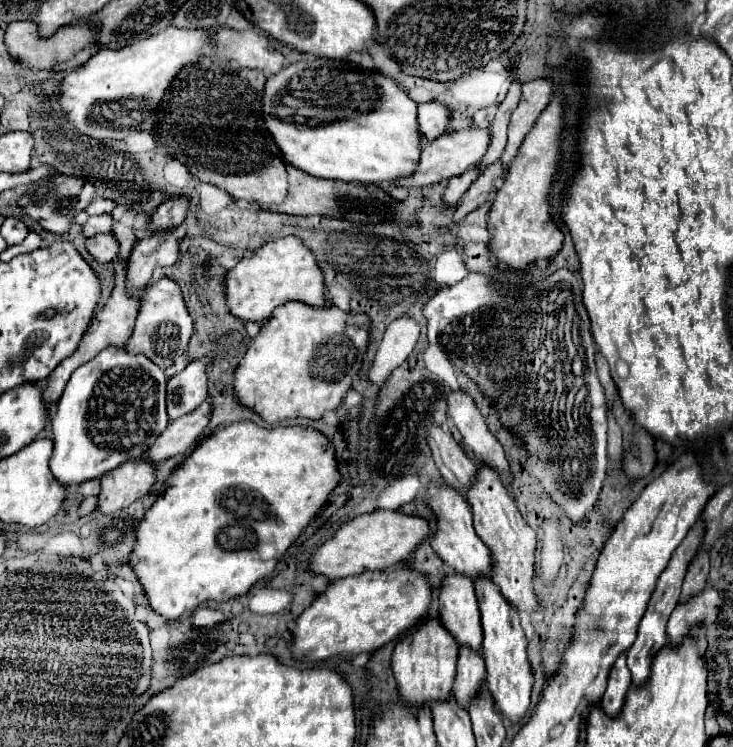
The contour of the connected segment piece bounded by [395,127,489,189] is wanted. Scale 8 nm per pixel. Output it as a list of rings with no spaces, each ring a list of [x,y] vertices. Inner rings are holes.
[[[467,127],[455,133],[447,133],[445,137],[435,139],[433,143],[427,143],[421,151],[421,161],[419,161],[419,169],[415,175],[407,177],[407,179],[399,179],[395,181],[395,185],[399,187],[425,187],[425,185],[435,185],[439,181],[451,179],[453,175],[461,175],[467,169],[479,165],[481,157],[485,157],[489,149],[489,129],[477,129],[477,127]]]

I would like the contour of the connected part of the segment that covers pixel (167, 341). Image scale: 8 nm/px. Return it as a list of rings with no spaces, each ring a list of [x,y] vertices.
[[[163,277],[159,283],[147,285],[141,299],[143,301],[135,323],[135,331],[127,341],[125,349],[129,353],[143,353],[155,365],[159,365],[161,369],[167,369],[187,347],[189,337],[193,333],[193,319],[185,307],[185,299],[181,297],[181,287],[173,279]]]

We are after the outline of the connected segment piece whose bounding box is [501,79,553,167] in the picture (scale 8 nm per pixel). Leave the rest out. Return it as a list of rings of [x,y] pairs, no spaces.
[[[531,79],[523,85],[523,95],[517,105],[517,109],[511,115],[509,123],[509,141],[505,147],[505,153],[501,157],[503,167],[511,163],[511,159],[517,155],[525,135],[535,125],[541,111],[547,107],[553,93],[553,81],[551,79]]]

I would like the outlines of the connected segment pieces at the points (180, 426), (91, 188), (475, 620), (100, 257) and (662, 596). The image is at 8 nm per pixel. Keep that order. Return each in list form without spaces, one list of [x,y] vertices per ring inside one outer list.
[[[207,399],[197,409],[193,409],[193,413],[187,413],[171,421],[169,427],[161,433],[161,437],[147,451],[147,459],[159,463],[161,459],[169,459],[191,449],[201,439],[203,431],[207,429],[211,411],[213,407],[211,407],[211,401]]]
[[[51,175],[45,177],[33,185],[29,185],[29,195],[27,195],[27,211],[29,215],[47,231],[51,233],[65,233],[75,215],[79,211],[83,211],[87,205],[91,205],[91,201],[97,195],[97,185],[91,179],[83,179],[83,177],[69,177],[69,175]]]
[[[459,573],[447,575],[439,593],[439,611],[443,627],[457,639],[459,645],[469,645],[473,651],[481,649],[481,613],[473,581],[459,577]]]
[[[113,233],[93,235],[87,239],[87,249],[99,263],[107,263],[117,257],[119,241],[117,241],[117,237],[113,237]]]
[[[697,523],[697,525],[693,525],[693,527],[689,529],[687,537],[685,537],[685,539],[681,541],[681,545],[675,549],[675,553],[673,553],[673,557],[671,557],[667,569],[661,573],[661,577],[659,577],[659,581],[657,581],[657,587],[655,587],[655,591],[653,591],[653,595],[651,595],[651,599],[649,599],[649,607],[647,607],[647,611],[645,611],[641,623],[639,623],[637,639],[635,639],[635,643],[631,645],[631,649],[627,651],[627,667],[629,667],[629,671],[631,671],[631,679],[633,679],[633,685],[635,685],[635,687],[641,687],[641,685],[645,685],[645,683],[649,681],[653,659],[655,659],[655,655],[667,645],[667,631],[665,631],[665,629],[667,629],[667,621],[669,621],[673,609],[677,607],[679,593],[681,593],[681,581],[683,581],[683,577],[685,577],[685,573],[687,573],[689,561],[691,561],[691,559],[695,557],[695,553],[697,553],[697,545],[699,545],[699,543],[701,543],[701,525]]]

